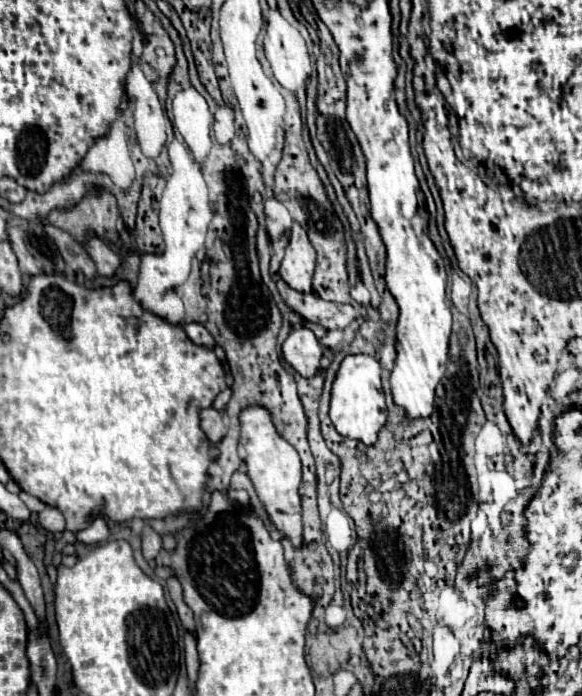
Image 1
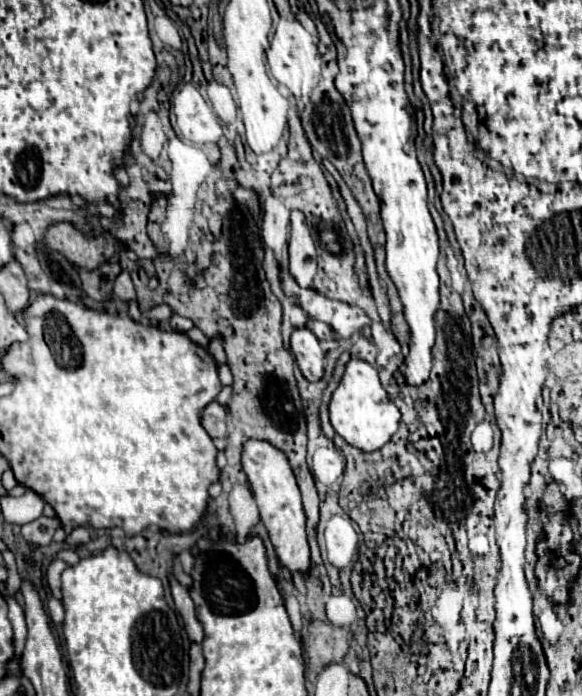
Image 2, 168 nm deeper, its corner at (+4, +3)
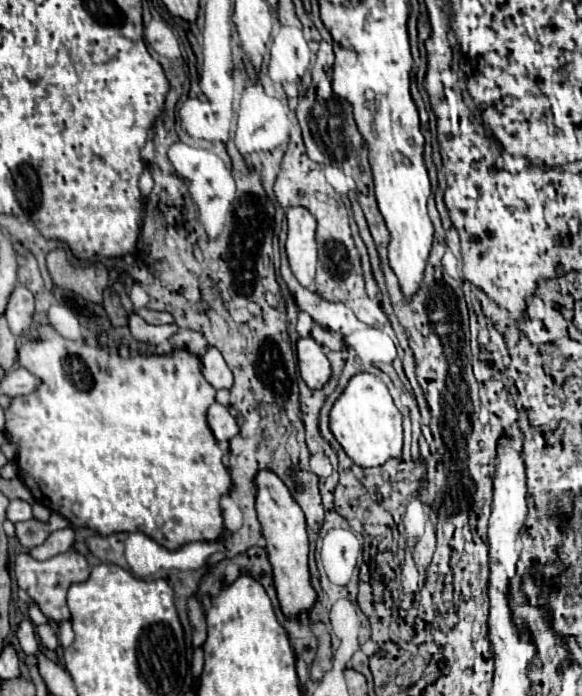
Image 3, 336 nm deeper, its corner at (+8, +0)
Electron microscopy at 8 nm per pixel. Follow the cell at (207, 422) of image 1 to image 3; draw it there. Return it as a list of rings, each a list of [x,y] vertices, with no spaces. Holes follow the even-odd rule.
[[[213,403],[209,407],[207,423],[209,423],[209,427],[211,427],[211,431],[213,431],[217,441],[229,441],[239,431],[235,417],[229,413],[227,407],[223,407],[219,403]]]

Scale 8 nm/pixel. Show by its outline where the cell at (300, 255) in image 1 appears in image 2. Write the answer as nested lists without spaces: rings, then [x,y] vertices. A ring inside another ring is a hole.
[[[299,210],[291,212],[291,238],[289,238],[289,270],[301,288],[309,288],[317,272],[315,242]]]

